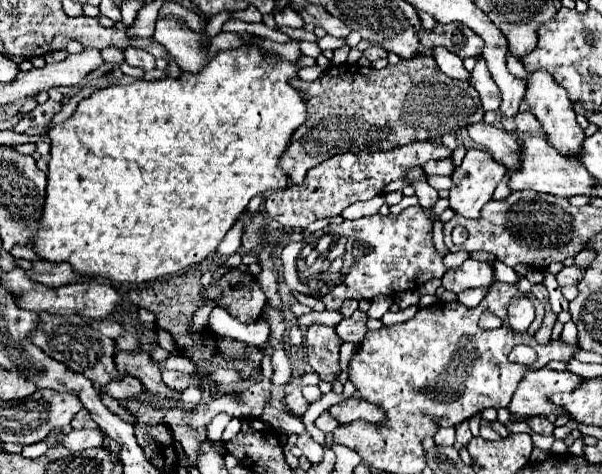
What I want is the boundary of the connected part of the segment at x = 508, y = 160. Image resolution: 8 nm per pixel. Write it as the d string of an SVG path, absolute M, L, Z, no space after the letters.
M479 121L477 125L469 125L467 133L477 145L487 147L493 153L493 159L497 163L505 165L509 171L519 169L521 147L519 147L519 139L515 133L507 133L503 129L487 125L485 121Z

